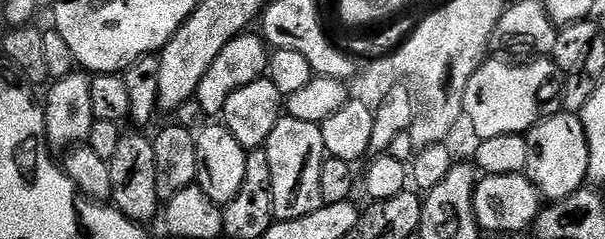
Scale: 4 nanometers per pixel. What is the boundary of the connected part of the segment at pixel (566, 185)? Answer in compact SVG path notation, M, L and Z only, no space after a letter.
M558 113L540 118L539 122L527 132L527 166L525 174L539 191L544 200L556 203L573 193L584 190L589 179L589 141L585 137L582 118L575 113Z

